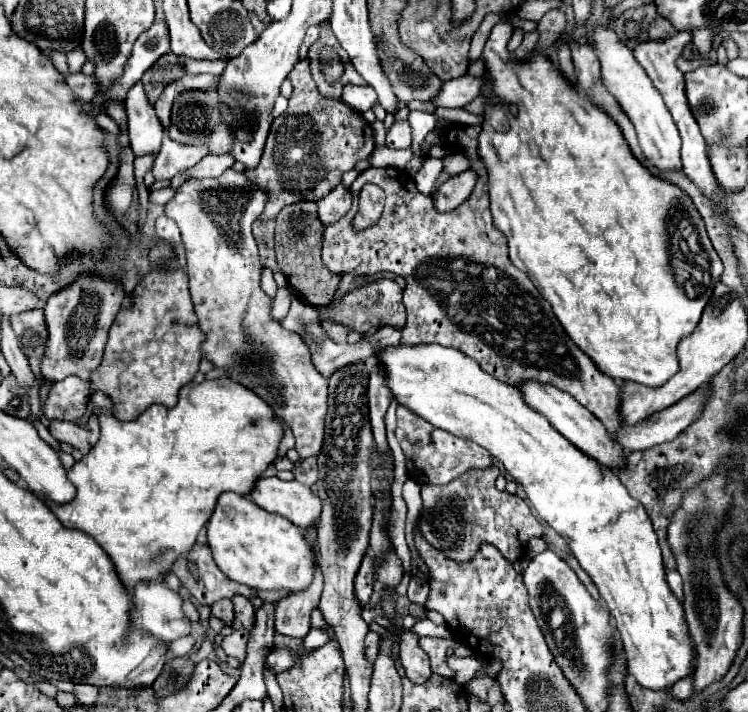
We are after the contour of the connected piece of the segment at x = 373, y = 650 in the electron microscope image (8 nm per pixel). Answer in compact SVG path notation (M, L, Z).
M368 632L366 634L366 660L374 662L378 656L378 634L376 632Z

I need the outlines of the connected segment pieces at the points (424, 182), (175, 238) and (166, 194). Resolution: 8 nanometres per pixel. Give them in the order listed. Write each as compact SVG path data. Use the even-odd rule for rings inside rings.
M424 156L424 166L416 174L416 188L422 194L430 194L440 170L442 170L442 160L436 160L432 156Z
M160 216L156 220L156 234L164 240L170 240L170 242L180 242L180 230L176 226L174 220L170 220L168 216Z
M174 188L154 190L154 192L150 192L150 202L154 202L154 204L166 204L172 196L174 196Z

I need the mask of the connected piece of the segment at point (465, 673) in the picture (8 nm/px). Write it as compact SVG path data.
M476 654L466 656L466 658L456 658L456 656L448 656L448 666L456 672L454 680L458 684L466 684L468 680L472 680L472 676L482 670L482 662Z

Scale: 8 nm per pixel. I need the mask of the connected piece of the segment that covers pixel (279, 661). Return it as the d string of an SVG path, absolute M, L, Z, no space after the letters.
M272 650L266 658L266 662L270 664L270 668L274 672L280 672L280 670L286 670L292 666L292 654L288 650Z

